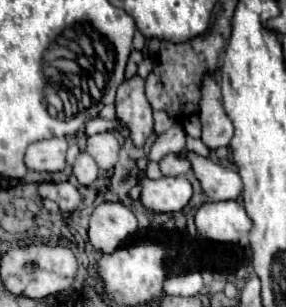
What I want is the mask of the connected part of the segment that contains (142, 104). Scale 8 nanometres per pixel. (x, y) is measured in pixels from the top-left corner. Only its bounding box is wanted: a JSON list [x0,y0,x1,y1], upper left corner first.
[115,75,153,147]

